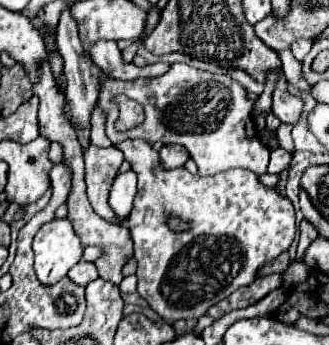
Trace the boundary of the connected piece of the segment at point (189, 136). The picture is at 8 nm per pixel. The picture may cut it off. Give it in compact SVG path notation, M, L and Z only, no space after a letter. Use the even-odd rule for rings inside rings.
M171 64L171 68L157 76L157 78L137 78L133 82L123 82L123 80L115 80L107 74L99 76L101 86L99 86L99 100L97 100L97 108L101 108L107 116L105 128L107 128L107 136L109 140L117 146L123 140L145 140L145 142L163 142L163 144L181 144L189 150L191 158L195 160L199 174L201 176L213 176L217 172L229 170L229 168L245 168L255 172L257 176L267 172L267 164L269 164L269 148L259 140L259 132L253 124L251 118L251 110L253 110L253 102L247 100L247 92L241 84L237 84L235 80L231 80L229 76L217 76L211 72L203 72L197 68L191 68L187 64ZM117 94L125 94L127 98L133 98L135 102L139 102L145 110L145 120L143 124L127 130L127 132L117 132L115 130L115 120L117 120L117 110L113 106L113 96Z

